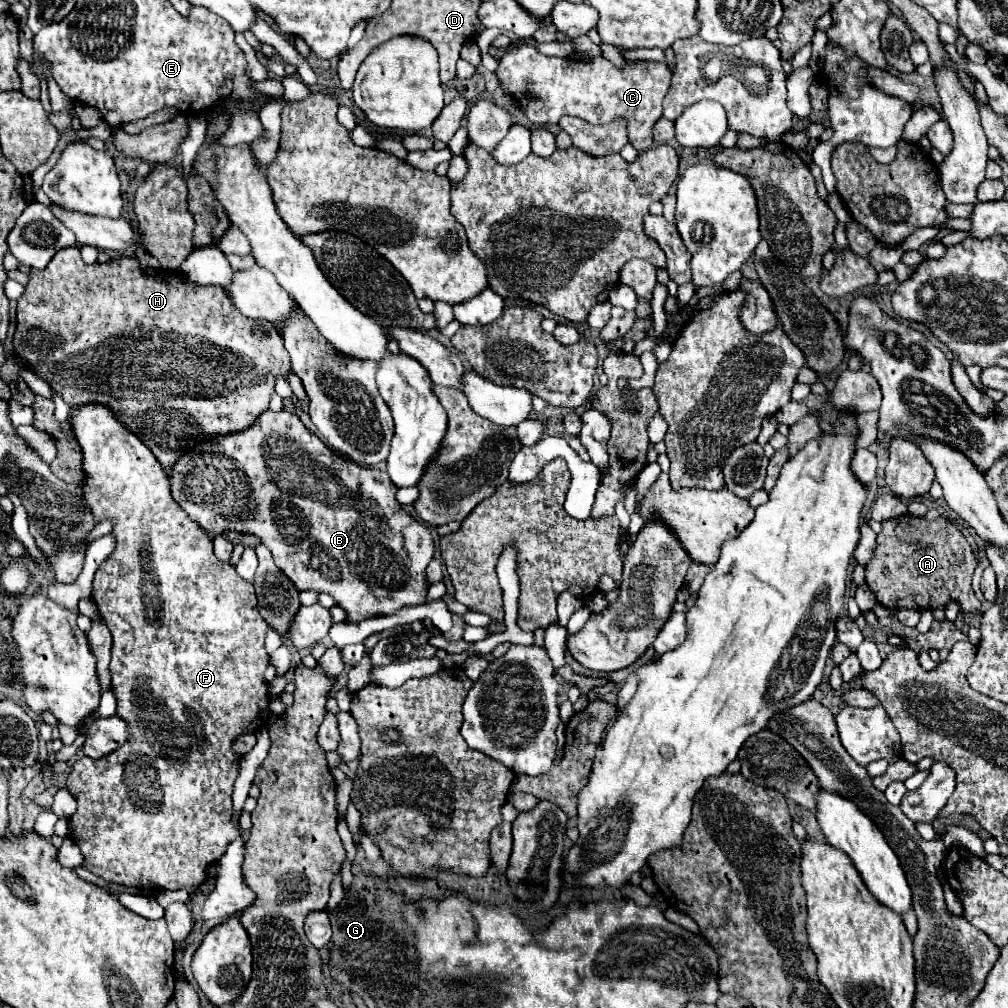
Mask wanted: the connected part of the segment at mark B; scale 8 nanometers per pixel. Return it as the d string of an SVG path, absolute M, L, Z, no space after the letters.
M282 410L282 412L264 412L258 416L256 424L250 426L244 432L228 434L228 436L216 436L216 438L206 438L204 442L196 444L192 452L184 454L170 470L170 484L172 484L172 496L174 500L182 506L182 510L196 520L208 534L220 534L226 530L238 530L238 532L252 532L256 534L262 544L272 552L272 558L276 566L292 580L292 584L302 592L302 590L318 590L318 592L328 592L336 604L346 612L346 622L362 622L366 618L376 618L376 616L388 616L396 614L398 610L406 606L418 606L426 602L426 594L430 588L430 582L426 578L426 566L434 556L434 542L432 534L426 528L426 524L420 524L412 514L404 510L404 506L396 500L396 486L392 480L388 480L388 474L382 470L374 468L362 468L350 460L344 460L340 454L330 450L318 436L314 436L294 412Z

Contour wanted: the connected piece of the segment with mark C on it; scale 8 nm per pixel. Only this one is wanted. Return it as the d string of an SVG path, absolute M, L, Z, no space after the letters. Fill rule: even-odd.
M518 46L506 52L498 60L498 70L496 78L500 86L516 100L520 110L524 112L526 120L530 124L558 124L562 116L578 116L590 124L608 124L608 120L624 118L626 128L628 128L628 142L638 150L648 150L654 144L652 130L654 124L662 118L662 100L670 88L670 68L662 62L634 62L634 60L624 60L624 66L614 66L608 58L596 56L596 58L578 58L578 56L568 56L568 58L554 58L554 56L544 56L540 54L534 46Z

